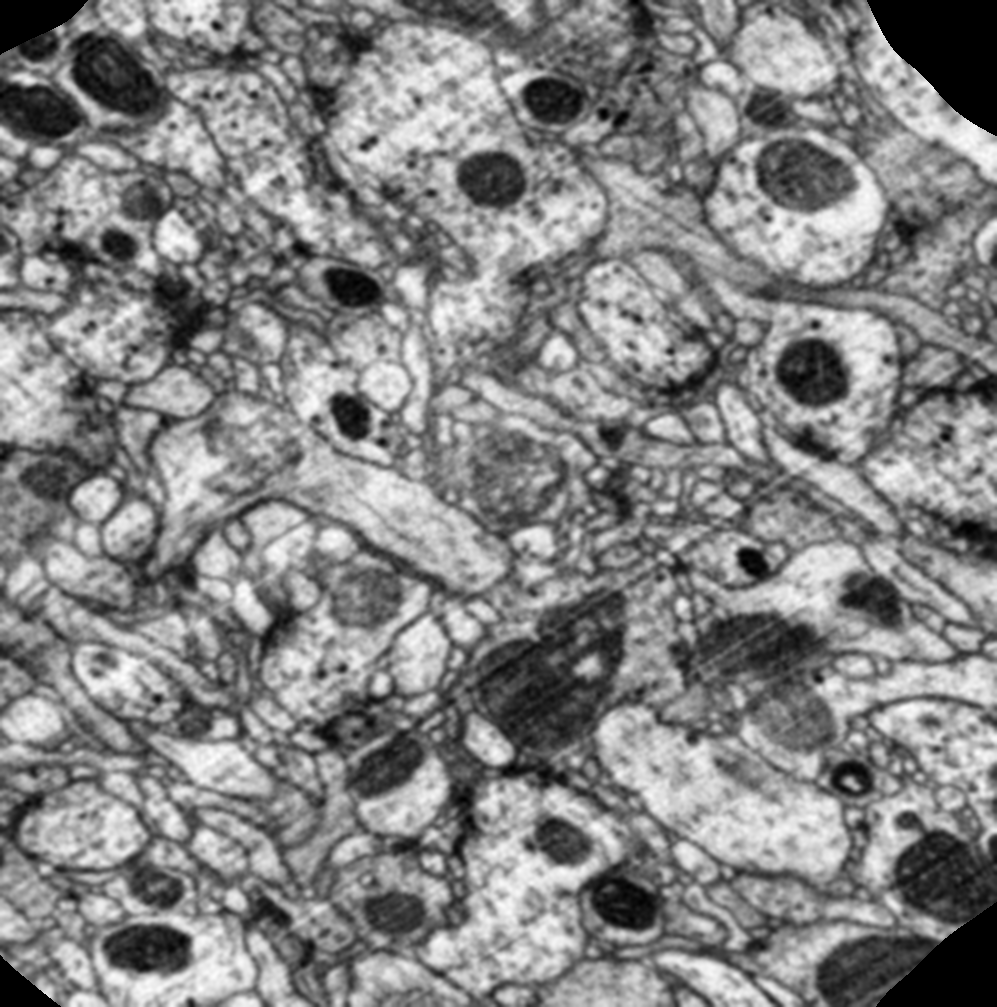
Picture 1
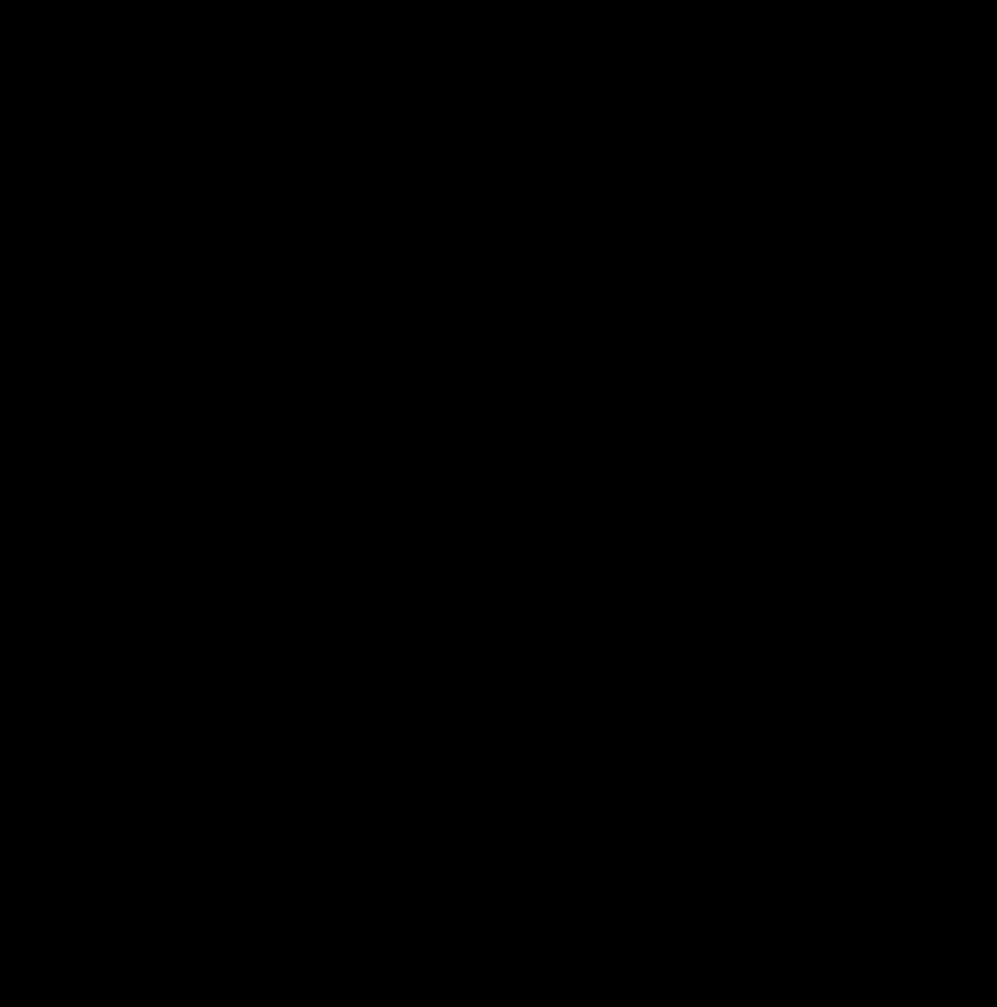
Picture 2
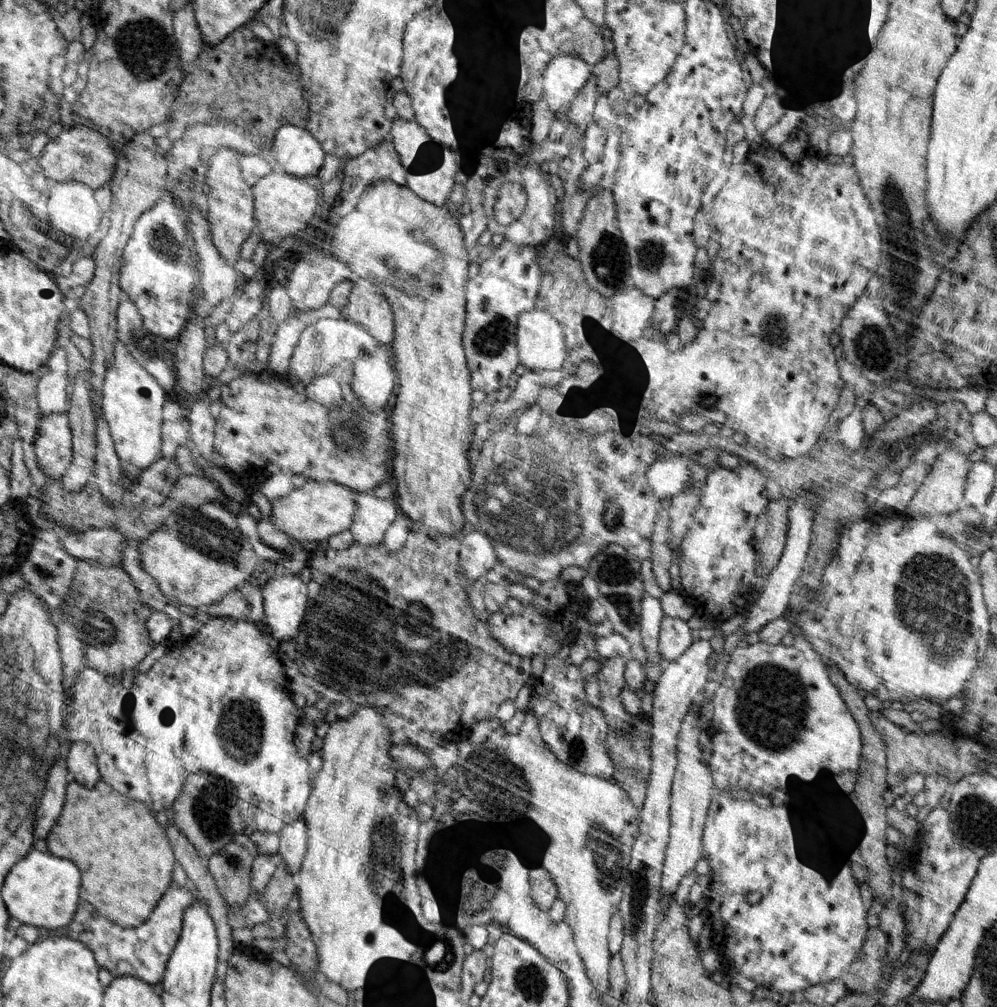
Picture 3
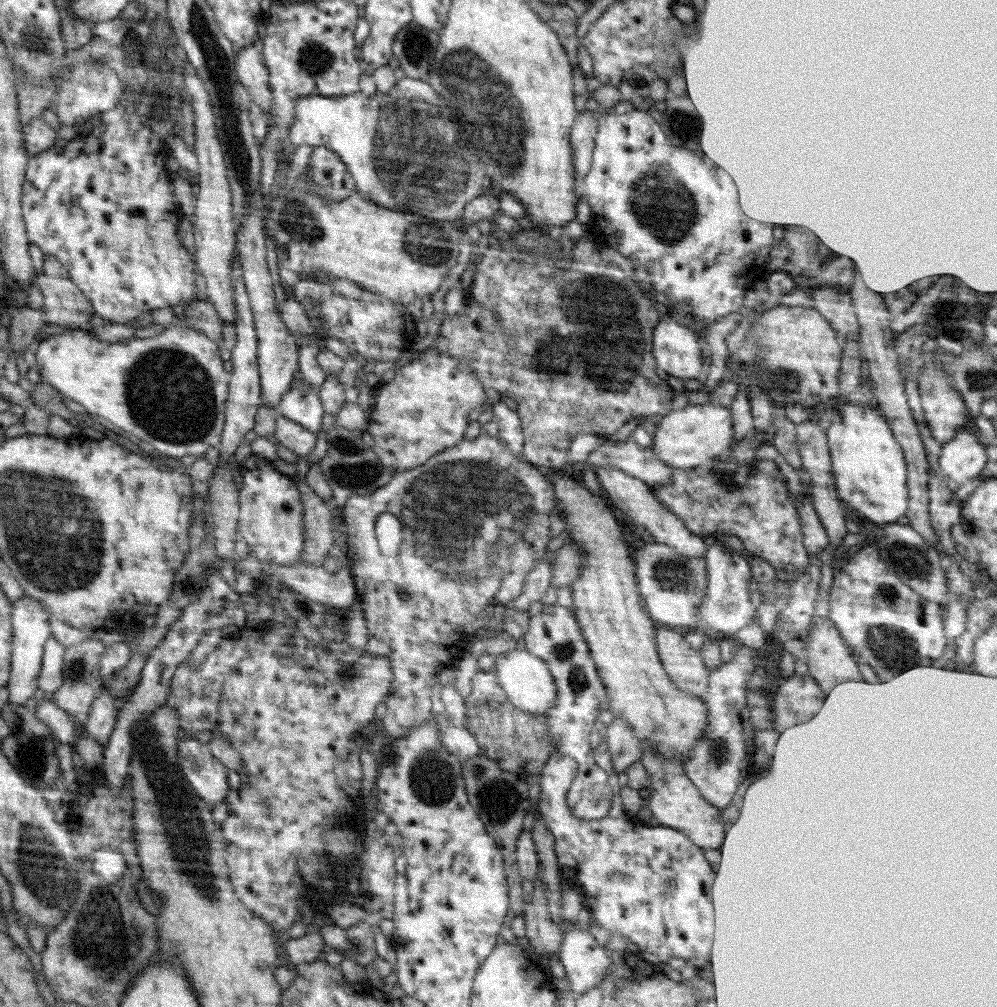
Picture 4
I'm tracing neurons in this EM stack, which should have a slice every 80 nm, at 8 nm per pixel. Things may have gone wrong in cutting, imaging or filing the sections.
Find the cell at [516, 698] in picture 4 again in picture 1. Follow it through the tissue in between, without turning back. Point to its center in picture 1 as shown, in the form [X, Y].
[386, 385]

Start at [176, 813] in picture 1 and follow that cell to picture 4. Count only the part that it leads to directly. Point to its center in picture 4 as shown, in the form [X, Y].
[963, 457]

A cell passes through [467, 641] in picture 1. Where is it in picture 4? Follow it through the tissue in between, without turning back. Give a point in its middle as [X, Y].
[643, 464]

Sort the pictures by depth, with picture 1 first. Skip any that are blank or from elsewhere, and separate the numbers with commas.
1, 3, 4

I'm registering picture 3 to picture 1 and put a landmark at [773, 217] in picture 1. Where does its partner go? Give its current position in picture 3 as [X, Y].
[885, 595]

